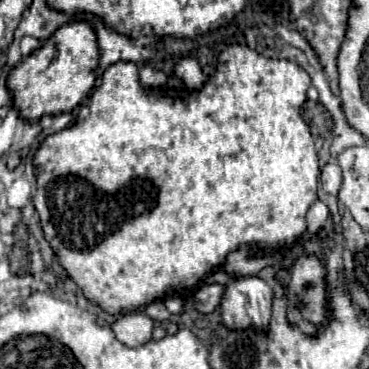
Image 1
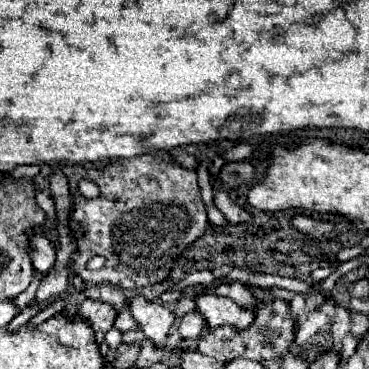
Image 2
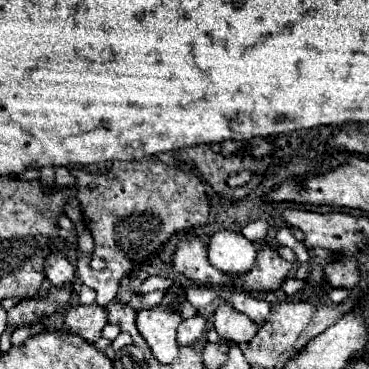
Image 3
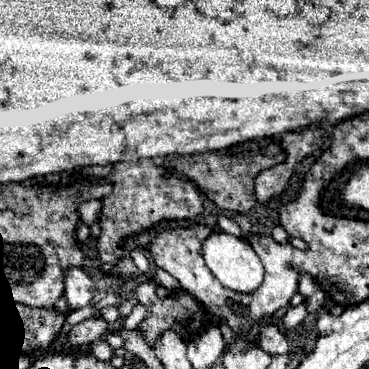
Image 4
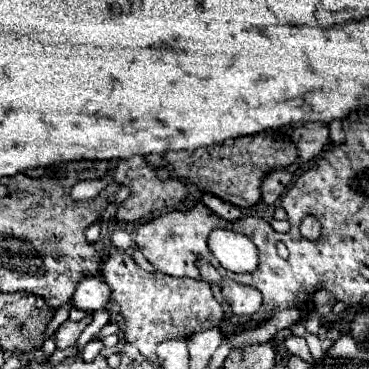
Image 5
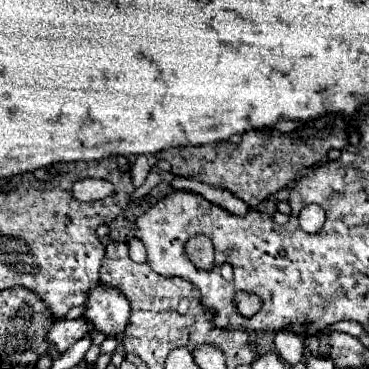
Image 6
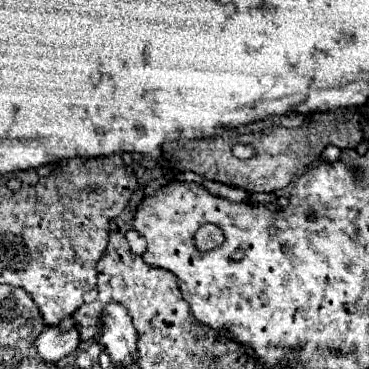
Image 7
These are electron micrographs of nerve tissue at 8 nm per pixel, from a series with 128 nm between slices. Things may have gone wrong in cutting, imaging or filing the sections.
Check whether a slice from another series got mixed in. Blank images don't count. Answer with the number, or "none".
1

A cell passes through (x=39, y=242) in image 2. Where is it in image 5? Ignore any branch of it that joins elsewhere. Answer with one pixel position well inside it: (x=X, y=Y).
(x=94, y=294)

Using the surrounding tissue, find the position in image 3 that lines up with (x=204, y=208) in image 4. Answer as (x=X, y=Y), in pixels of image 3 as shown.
(x=207, y=204)

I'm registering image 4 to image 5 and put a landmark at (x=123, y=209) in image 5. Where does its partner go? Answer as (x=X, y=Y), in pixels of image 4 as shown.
(x=121, y=212)

